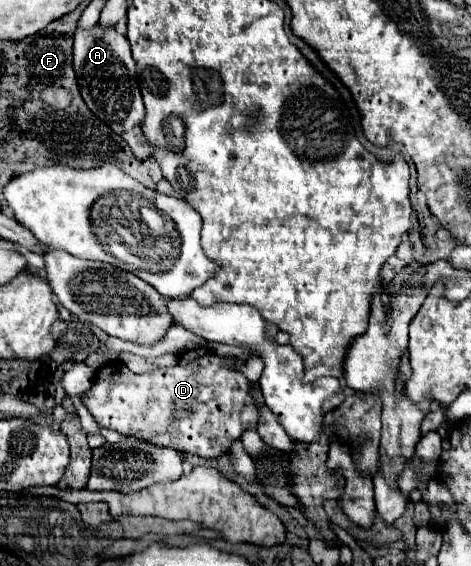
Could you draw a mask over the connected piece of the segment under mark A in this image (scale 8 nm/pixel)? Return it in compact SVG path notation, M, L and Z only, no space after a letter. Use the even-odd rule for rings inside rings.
M99 24L91 30L77 30L73 46L73 70L77 76L81 96L89 110L131 146L131 152L137 160L149 158L151 144L147 142L141 130L145 106L141 100L135 62L131 58L127 38L121 36L115 28L103 30Z

